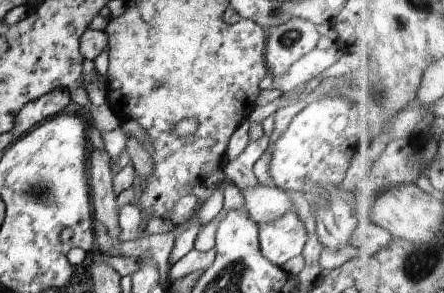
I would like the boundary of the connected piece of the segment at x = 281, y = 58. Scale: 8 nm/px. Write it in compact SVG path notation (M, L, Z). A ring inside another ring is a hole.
M290 19L268 31L266 66L273 76L282 76L292 63L315 49L317 25L306 19Z

